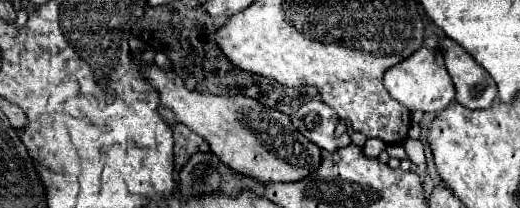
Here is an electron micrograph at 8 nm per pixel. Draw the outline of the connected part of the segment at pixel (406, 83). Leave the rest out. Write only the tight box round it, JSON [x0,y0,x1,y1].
[385,47,455,113]

